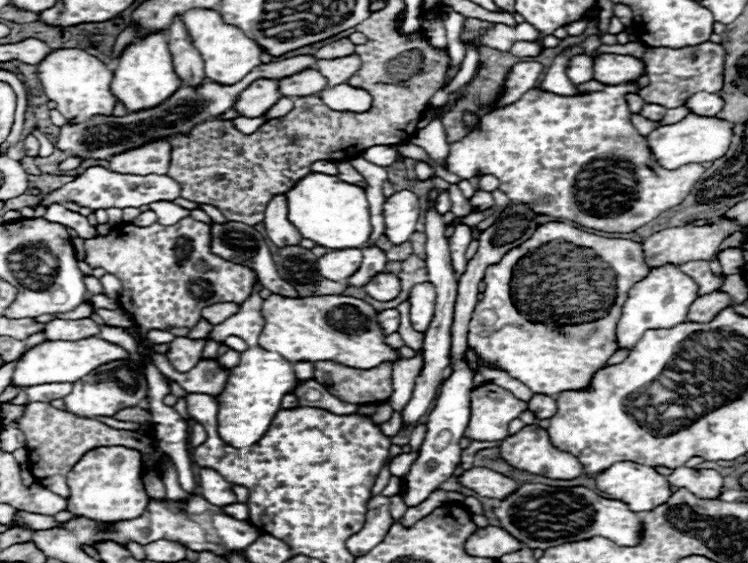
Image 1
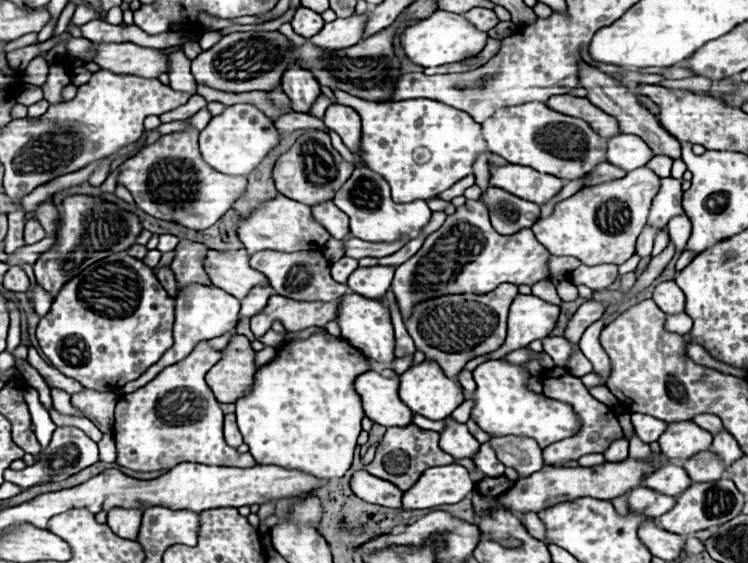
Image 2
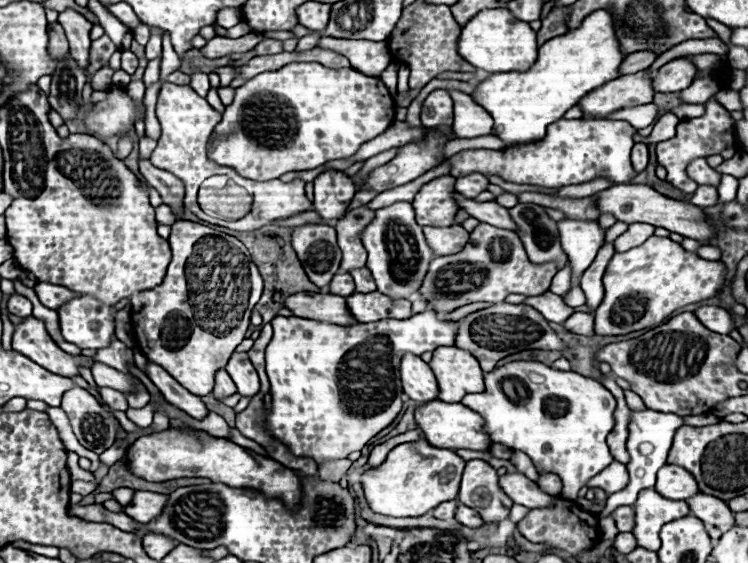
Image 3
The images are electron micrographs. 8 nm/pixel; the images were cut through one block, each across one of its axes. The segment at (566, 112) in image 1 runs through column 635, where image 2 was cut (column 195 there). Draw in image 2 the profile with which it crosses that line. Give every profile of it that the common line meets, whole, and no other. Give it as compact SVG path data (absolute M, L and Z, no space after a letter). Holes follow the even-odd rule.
M182 50L170 54L170 88L178 92L188 92L196 94L196 82L188 70L188 58L184 56ZM188 124L182 132L162 136L158 142L144 146L136 156L120 166L118 182L124 184L138 208L146 214L182 224L190 230L206 230L222 218L226 210L244 194L248 180L226 176L208 166L198 150L198 130Z

